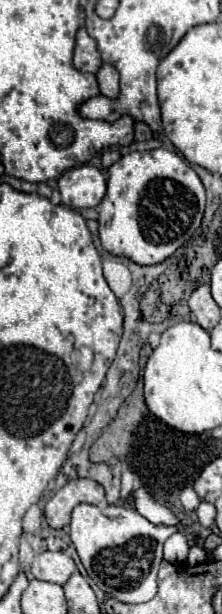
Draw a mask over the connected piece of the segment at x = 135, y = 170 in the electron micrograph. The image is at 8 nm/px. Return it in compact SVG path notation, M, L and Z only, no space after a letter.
M164 148L148 152L130 152L108 168L106 196L98 206L102 248L108 250L112 256L130 258L140 266L160 264L168 256L172 256L182 244L186 244L190 236L200 228L204 206L206 206L204 186L194 168L178 152L168 152Z

